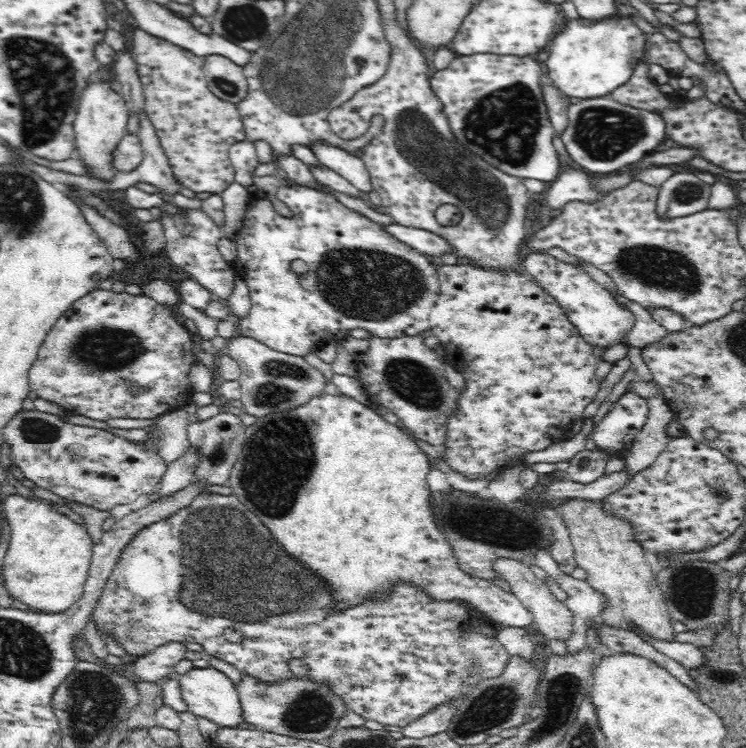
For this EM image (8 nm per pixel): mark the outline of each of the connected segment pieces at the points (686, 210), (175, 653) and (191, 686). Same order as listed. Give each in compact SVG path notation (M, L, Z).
M684 171L675 173L658 191L656 211L660 219L680 219L707 209L712 186Z
M168 642L158 646L154 652L135 659L131 669L134 669L136 680L159 681L174 674L174 666L186 658L188 651L188 647L183 642Z
M193 668L182 676L176 676L179 680L179 686L182 699L186 704L188 711L194 713L200 718L208 718L214 720L216 724L223 727L234 728L242 718L241 701L236 690L235 684L227 678L222 672L210 668Z

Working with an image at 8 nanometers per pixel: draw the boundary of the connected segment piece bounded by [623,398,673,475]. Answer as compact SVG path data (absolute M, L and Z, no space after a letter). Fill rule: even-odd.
M652 398L648 399L648 409L648 420L642 432L623 453L627 460L626 470L633 475L652 466L669 441L665 428L673 417L671 408L662 398Z

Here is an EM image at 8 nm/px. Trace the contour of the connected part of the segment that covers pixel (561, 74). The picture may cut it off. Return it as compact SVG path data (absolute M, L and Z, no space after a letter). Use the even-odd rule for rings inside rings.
M619 12L601 19L576 17L567 19L562 32L555 34L550 48L551 84L566 96L574 98L609 97L612 91L632 78L633 67L643 62L648 50L648 36L636 22Z

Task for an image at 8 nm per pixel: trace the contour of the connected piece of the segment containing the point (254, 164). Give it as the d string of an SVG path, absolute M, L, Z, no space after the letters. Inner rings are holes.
M250 140L236 142L228 148L228 156L235 168L235 180L246 189L252 187L254 185L254 172L261 164L254 143Z

